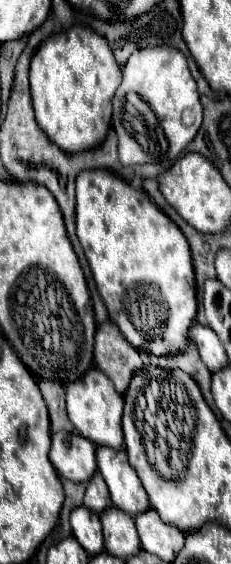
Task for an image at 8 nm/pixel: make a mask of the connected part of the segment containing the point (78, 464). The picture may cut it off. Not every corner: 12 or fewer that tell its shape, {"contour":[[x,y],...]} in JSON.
{"contour":[[72,432],[52,434],[50,462],[62,478],[86,482],[96,446]]}

